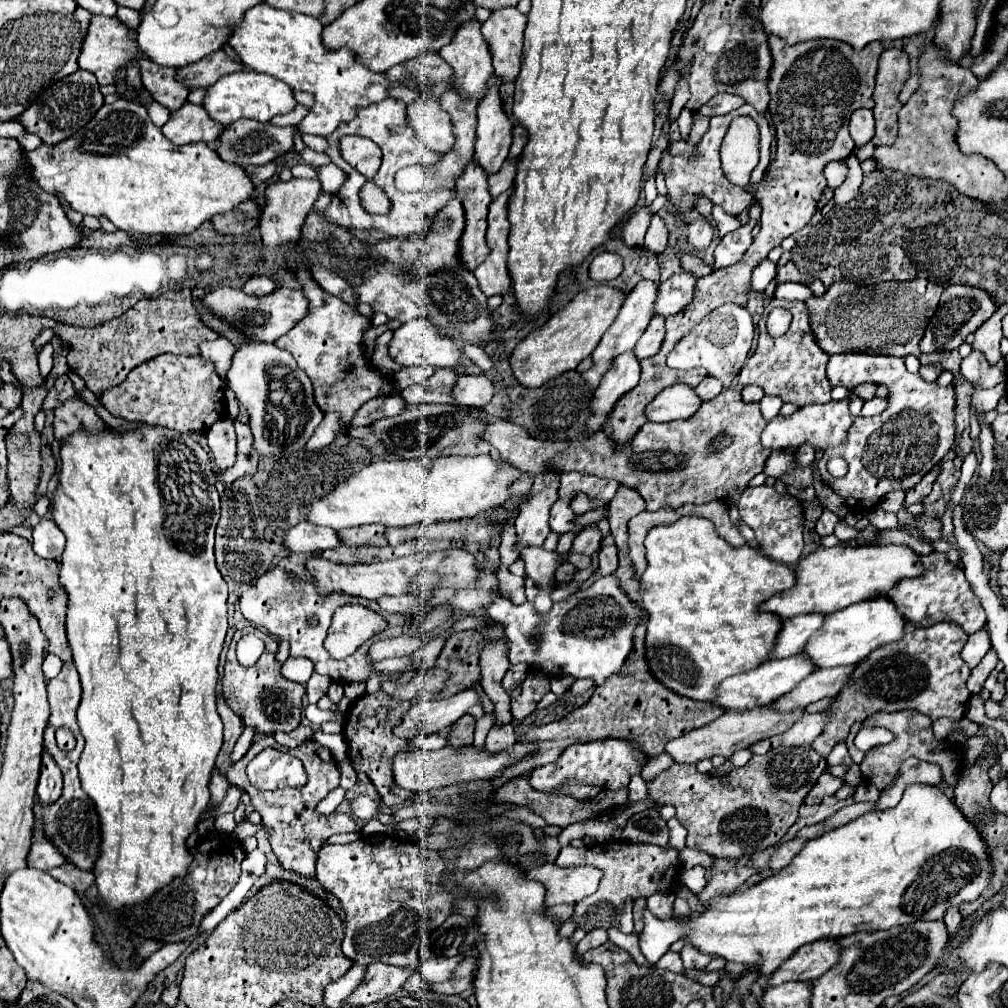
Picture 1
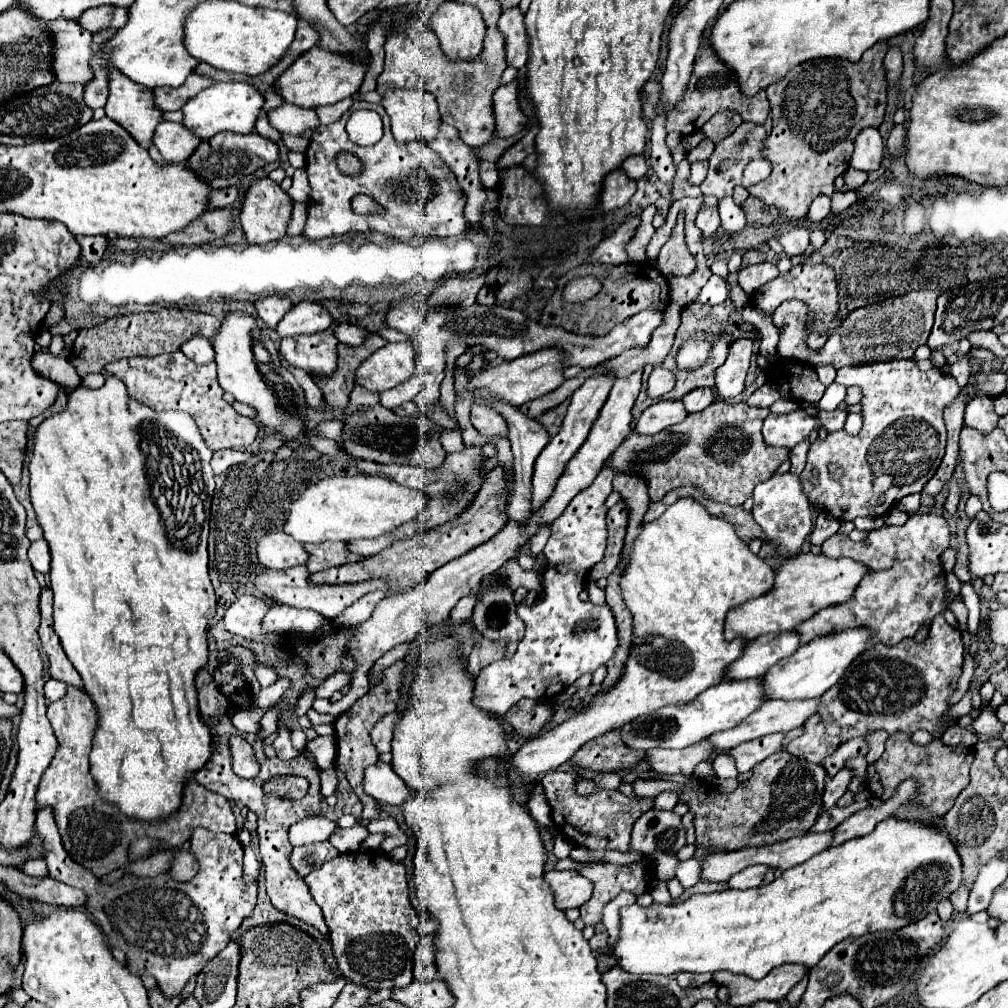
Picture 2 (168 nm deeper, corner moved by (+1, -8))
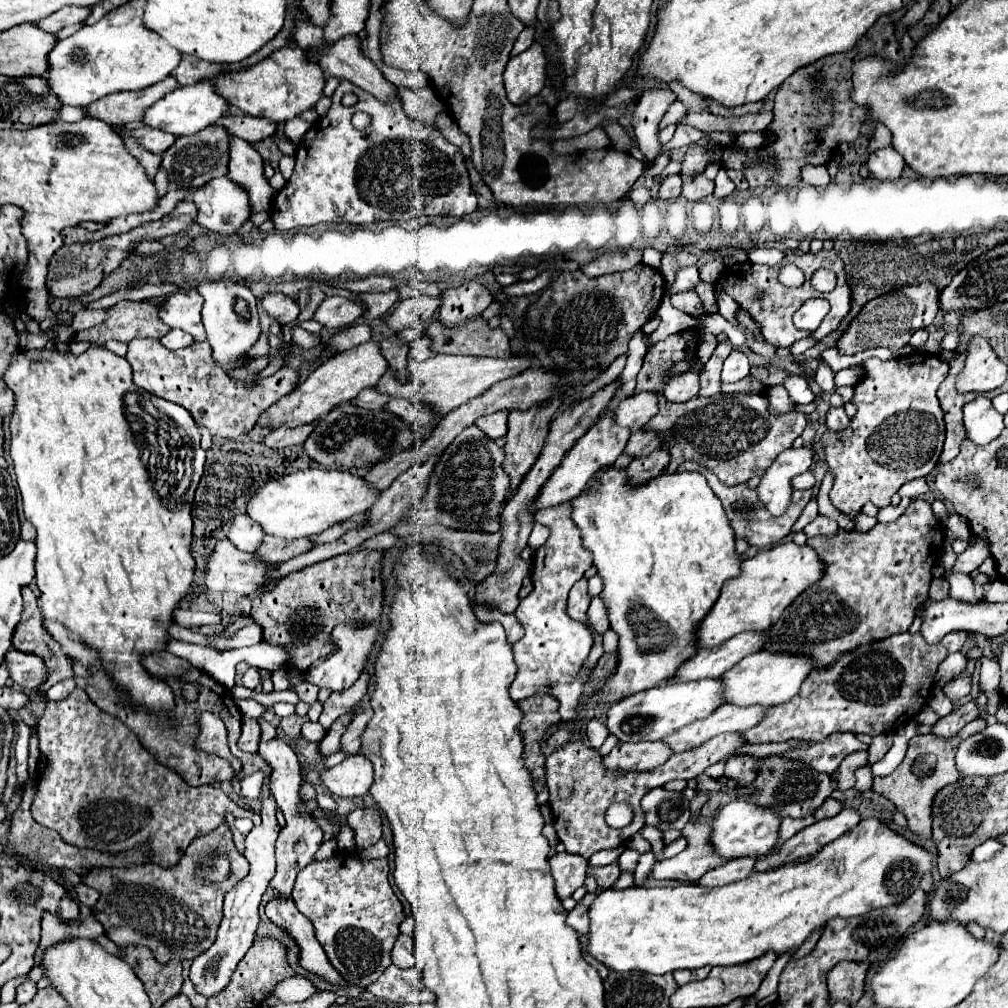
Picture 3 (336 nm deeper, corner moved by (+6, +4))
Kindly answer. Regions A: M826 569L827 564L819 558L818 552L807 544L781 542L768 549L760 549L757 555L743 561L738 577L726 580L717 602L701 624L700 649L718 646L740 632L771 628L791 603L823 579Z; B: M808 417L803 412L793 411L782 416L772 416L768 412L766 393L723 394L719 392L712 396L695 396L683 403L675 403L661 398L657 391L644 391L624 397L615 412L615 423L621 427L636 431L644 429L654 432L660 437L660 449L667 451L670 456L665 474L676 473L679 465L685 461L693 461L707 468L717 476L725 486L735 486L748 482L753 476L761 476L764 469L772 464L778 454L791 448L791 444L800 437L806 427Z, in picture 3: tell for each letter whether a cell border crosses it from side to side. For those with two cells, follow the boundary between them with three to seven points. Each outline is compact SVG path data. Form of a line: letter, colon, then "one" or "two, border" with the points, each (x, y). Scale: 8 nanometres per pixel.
A: one
B: two, border (661, 398), (658, 401), (659, 406), (656, 414), (643, 426), (644, 428)

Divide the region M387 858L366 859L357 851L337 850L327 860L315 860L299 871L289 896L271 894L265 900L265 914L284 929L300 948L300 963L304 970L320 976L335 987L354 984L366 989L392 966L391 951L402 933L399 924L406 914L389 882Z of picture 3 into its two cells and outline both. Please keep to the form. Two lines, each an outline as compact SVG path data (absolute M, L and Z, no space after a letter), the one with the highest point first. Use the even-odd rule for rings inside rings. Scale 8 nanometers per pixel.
M337 850L331 858L315 860L302 868L290 894L299 912L314 924L316 937L323 945L331 965L338 970L345 982L363 989L377 981L392 966L391 951L402 934L399 924L406 918L402 903L391 888L389 870L387 858L366 859L358 855L357 851Z
M270 895L265 900L265 914L275 925L284 929L300 948L300 963L304 970L320 976L335 987L345 987L348 982L341 977L338 970L329 962L323 945L315 934L311 919L299 912L293 897Z

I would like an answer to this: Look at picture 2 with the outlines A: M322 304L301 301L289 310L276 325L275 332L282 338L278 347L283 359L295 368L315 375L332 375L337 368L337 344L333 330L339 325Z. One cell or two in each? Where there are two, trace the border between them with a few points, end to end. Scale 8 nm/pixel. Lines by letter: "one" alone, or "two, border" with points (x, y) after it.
A: two, border (335, 321), (322, 331), (281, 337)

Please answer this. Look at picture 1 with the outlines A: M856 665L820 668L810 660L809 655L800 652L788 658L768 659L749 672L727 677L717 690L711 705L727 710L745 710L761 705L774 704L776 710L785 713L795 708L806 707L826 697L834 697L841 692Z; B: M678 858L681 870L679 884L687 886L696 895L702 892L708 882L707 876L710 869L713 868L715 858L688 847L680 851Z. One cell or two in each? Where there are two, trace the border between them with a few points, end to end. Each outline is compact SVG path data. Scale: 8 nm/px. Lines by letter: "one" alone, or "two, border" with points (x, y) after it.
A: two, border (817, 670), (814, 670), (788, 692), (783, 693), (774, 703)
B: two, border (681, 871), (699, 864), (707, 873)

